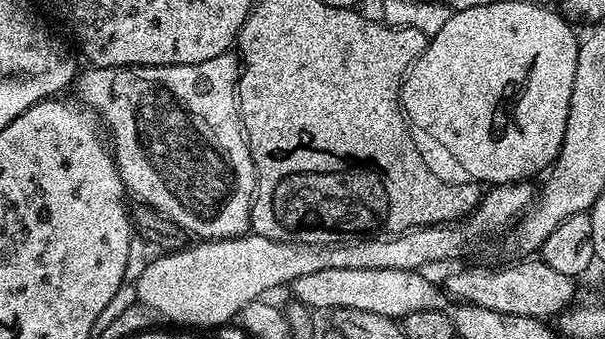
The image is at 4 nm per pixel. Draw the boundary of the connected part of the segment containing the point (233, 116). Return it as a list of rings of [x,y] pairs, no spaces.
[[[228,52],[217,56],[213,60],[205,60],[201,64],[177,64],[176,66],[91,66],[87,68],[87,71],[78,75],[77,81],[74,83],[73,90],[76,90],[78,101],[82,102],[84,106],[90,106],[96,114],[99,115],[102,125],[105,127],[106,133],[109,135],[109,146],[115,155],[115,166],[119,170],[119,178],[122,180],[124,187],[128,191],[131,190],[140,198],[144,207],[153,209],[157,213],[163,215],[165,218],[171,219],[172,222],[176,222],[183,231],[188,235],[199,234],[200,239],[210,240],[212,238],[237,238],[240,234],[248,233],[251,230],[251,203],[255,200],[255,162],[251,159],[251,150],[247,147],[247,135],[243,133],[243,119],[239,117],[239,95],[237,93],[237,87],[239,84],[239,71],[241,69],[241,63],[234,53]]]

